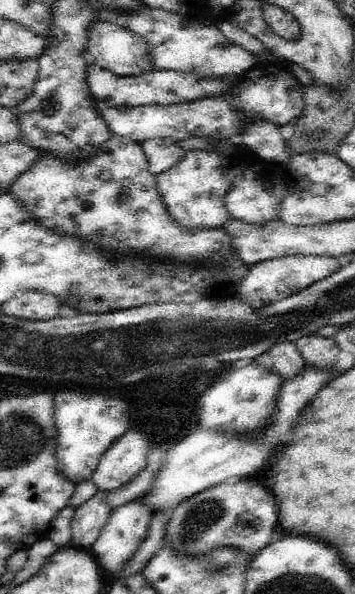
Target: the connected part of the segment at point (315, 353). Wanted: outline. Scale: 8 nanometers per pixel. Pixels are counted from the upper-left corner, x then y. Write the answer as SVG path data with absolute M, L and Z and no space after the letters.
M315 335L304 336L297 340L296 345L299 347L301 356L303 356L307 365L315 366L333 366L339 348L333 337L319 337Z

